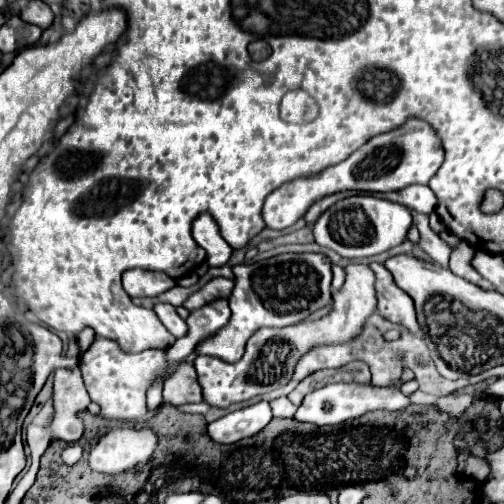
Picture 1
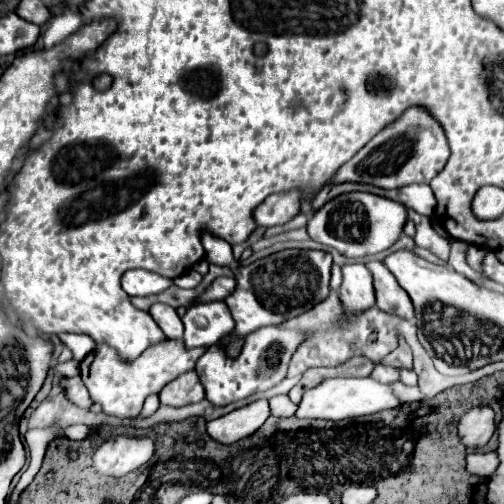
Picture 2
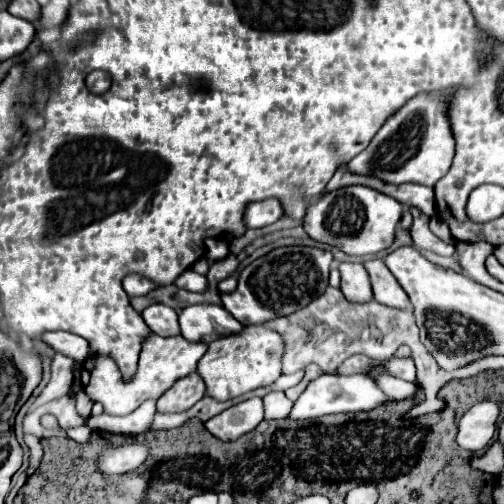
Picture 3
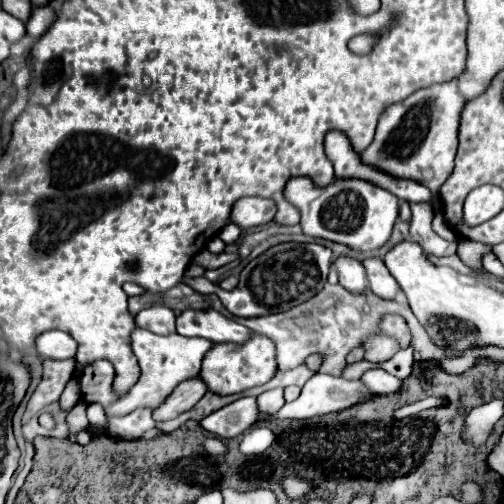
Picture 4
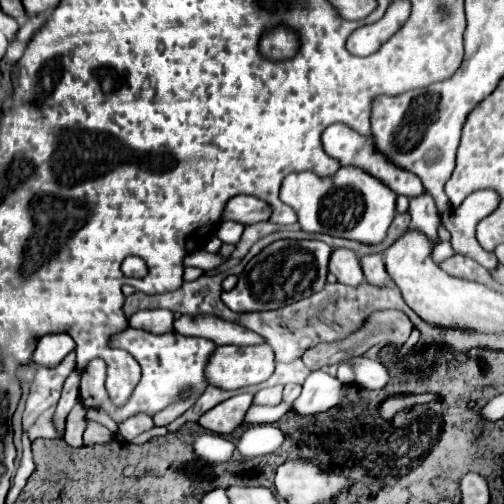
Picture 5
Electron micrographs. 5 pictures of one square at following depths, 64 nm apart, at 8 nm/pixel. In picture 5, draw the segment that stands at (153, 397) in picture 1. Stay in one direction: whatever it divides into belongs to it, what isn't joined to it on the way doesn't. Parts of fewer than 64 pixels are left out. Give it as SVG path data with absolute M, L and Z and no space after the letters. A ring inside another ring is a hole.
M144 414L132 416L132 418L128 418L128 420L124 420L124 422L120 424L120 438L122 438L124 442L130 442L130 440L134 440L138 434L148 432L150 428L154 428L154 422L152 422L150 416L144 416Z

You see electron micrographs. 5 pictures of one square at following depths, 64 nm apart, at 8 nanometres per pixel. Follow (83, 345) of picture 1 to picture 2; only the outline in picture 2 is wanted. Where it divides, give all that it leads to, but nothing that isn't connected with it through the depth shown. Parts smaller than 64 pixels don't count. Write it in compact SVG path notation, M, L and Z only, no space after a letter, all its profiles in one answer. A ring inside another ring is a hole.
M58 334L58 338L72 352L72 358L78 362L82 362L86 358L86 354L96 348L96 344L90 342L88 336L84 336L84 334Z

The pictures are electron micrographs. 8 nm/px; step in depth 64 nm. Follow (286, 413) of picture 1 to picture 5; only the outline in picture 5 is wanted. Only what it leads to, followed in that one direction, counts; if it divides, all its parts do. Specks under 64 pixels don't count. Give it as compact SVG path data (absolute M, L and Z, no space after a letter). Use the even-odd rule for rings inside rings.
M272 386L258 390L254 394L254 404L266 404L266 406L276 406L282 400L282 386Z

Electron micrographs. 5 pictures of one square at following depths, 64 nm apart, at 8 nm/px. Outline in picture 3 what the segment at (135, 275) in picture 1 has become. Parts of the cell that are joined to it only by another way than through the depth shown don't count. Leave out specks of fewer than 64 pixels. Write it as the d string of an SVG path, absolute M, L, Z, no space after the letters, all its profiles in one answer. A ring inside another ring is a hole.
M126 276L124 282L122 282L122 286L124 286L124 290L126 290L128 296L144 296L150 290L156 288L154 282L146 280L146 278L140 278L140 276Z

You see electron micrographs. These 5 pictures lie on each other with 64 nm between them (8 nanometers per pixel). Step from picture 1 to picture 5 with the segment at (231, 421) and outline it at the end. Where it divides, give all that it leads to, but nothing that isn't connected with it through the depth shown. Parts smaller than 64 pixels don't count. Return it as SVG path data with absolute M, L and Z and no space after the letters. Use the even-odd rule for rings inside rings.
M236 394L220 402L218 406L210 408L208 412L204 412L198 424L218 434L230 434L242 424L242 416L250 404L252 404L252 394Z

